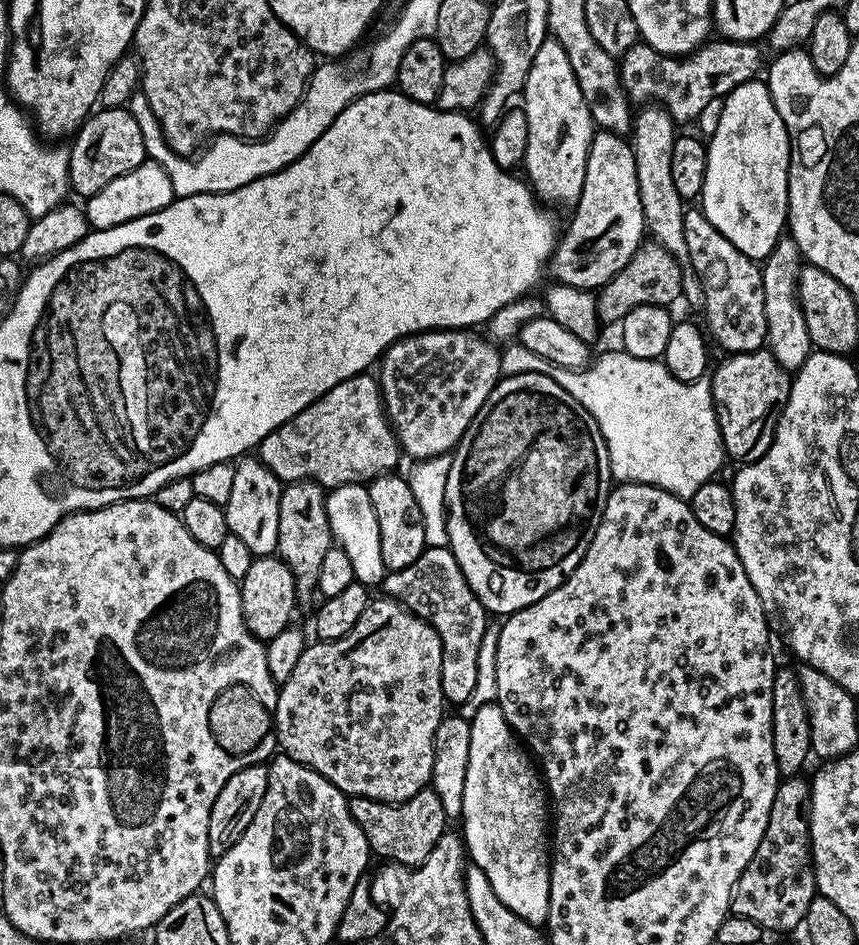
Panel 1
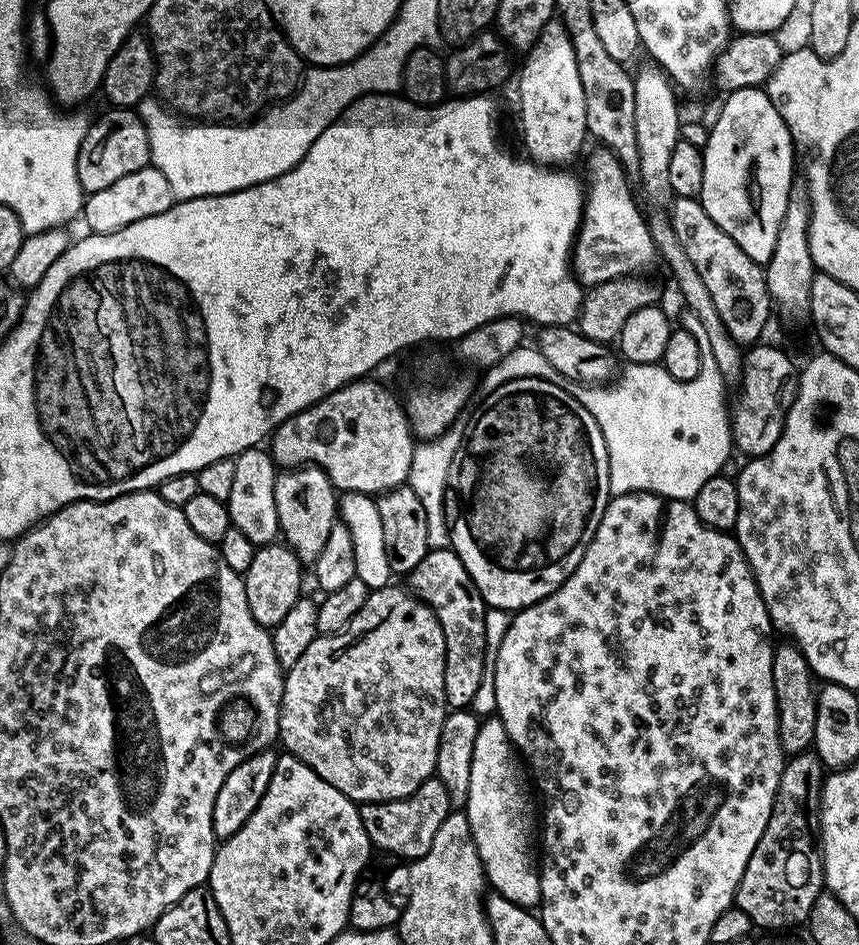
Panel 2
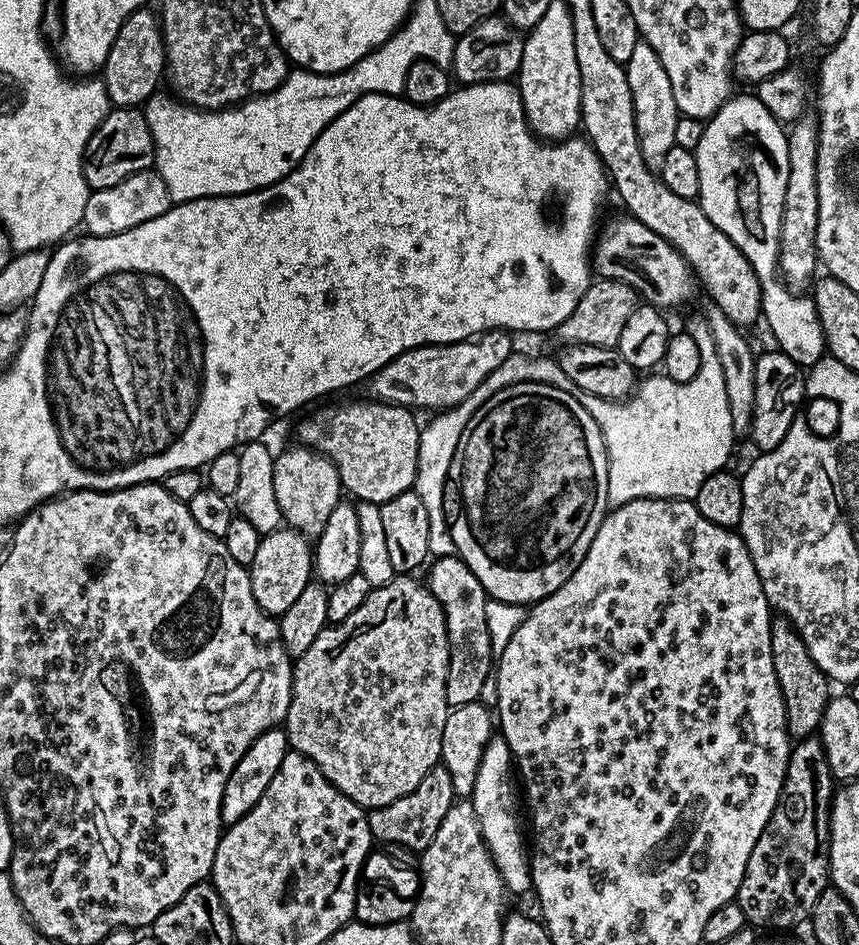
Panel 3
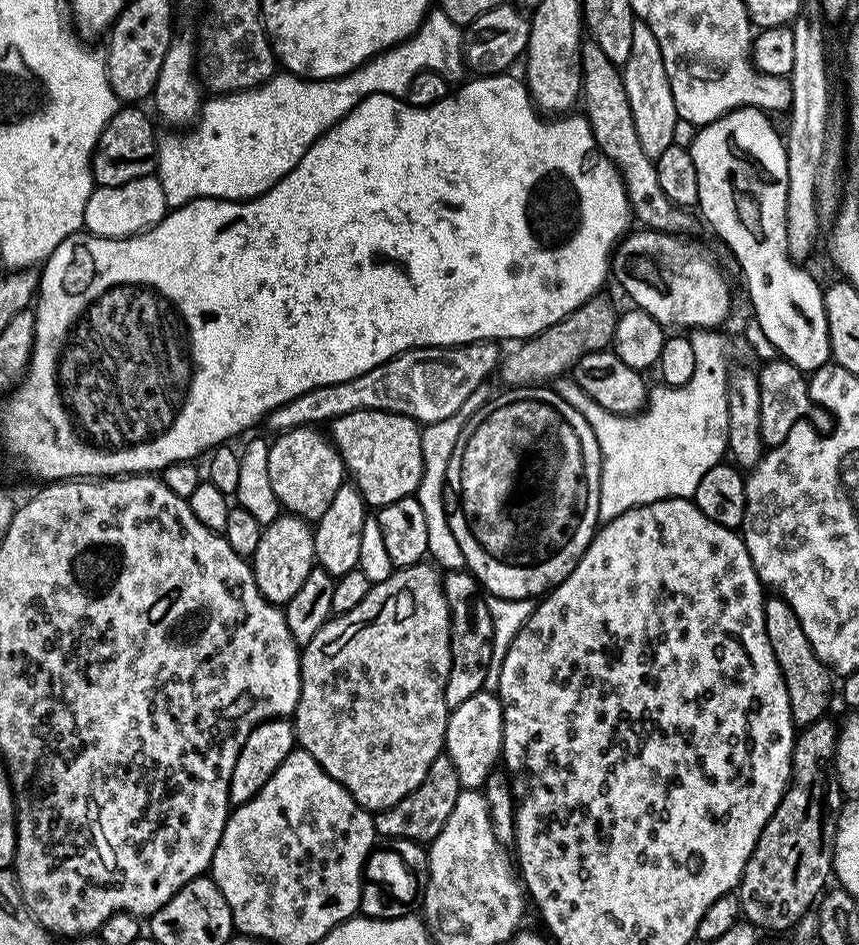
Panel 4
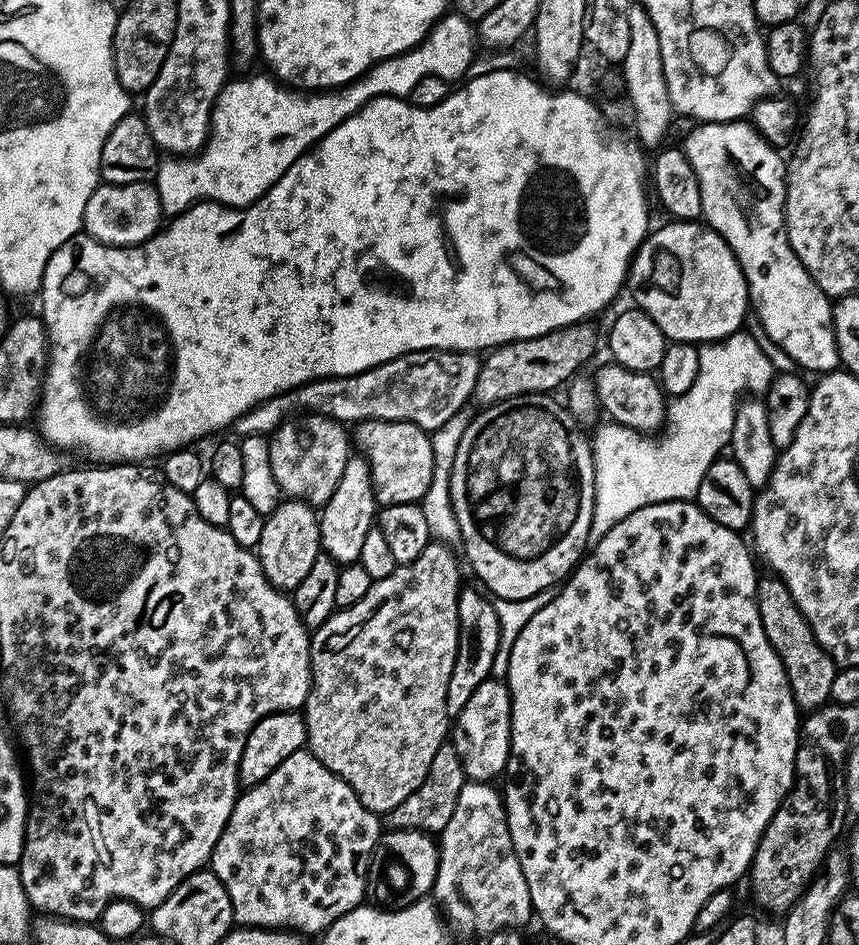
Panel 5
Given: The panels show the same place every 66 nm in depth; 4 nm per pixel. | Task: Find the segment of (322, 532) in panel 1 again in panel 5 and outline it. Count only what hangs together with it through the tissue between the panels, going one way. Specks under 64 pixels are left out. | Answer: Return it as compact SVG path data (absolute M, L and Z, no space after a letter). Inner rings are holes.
M297 414L289 416L283 424L276 427L268 440L270 466L274 469L281 493L294 500L303 500L306 504L322 506L330 502L334 486L346 470L350 455L350 432L339 420L319 414Z

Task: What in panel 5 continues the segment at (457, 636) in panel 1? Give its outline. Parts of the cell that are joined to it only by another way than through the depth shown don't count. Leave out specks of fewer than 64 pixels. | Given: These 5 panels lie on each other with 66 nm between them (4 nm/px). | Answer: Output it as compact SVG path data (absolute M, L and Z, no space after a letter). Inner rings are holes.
M471 586L461 587L458 598L458 618L460 619L460 637L454 670L446 686L446 706L449 713L455 714L470 702L470 694L482 686L482 682L492 676L494 658L499 646L499 620L494 612L491 600L482 598Z

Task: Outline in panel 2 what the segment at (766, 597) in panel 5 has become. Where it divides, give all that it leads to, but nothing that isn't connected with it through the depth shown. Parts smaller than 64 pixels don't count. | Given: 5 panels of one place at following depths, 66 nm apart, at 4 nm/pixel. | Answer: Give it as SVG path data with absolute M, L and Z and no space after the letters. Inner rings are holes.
M777 643L772 654L772 677L774 678L774 694L778 710L778 730L780 745L789 757L799 752L809 751L814 745L814 722L818 718L816 694L818 680L812 668L806 662L802 650L795 643Z

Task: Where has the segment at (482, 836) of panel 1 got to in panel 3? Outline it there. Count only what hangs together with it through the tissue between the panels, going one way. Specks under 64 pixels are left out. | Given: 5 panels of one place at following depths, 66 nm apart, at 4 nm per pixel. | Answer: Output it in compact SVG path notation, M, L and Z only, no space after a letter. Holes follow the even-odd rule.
M493 738L482 754L482 766L478 766L478 779L474 781L474 790L470 799L480 823L482 836L492 855L492 861L498 866L500 877L504 879L505 889L509 893L524 891L527 893L532 886L532 865L529 853L526 851L526 832L524 836L523 830L520 829L520 816L516 813L516 788L518 792L518 784L512 781L512 772L514 776L514 761L510 746L503 738Z

